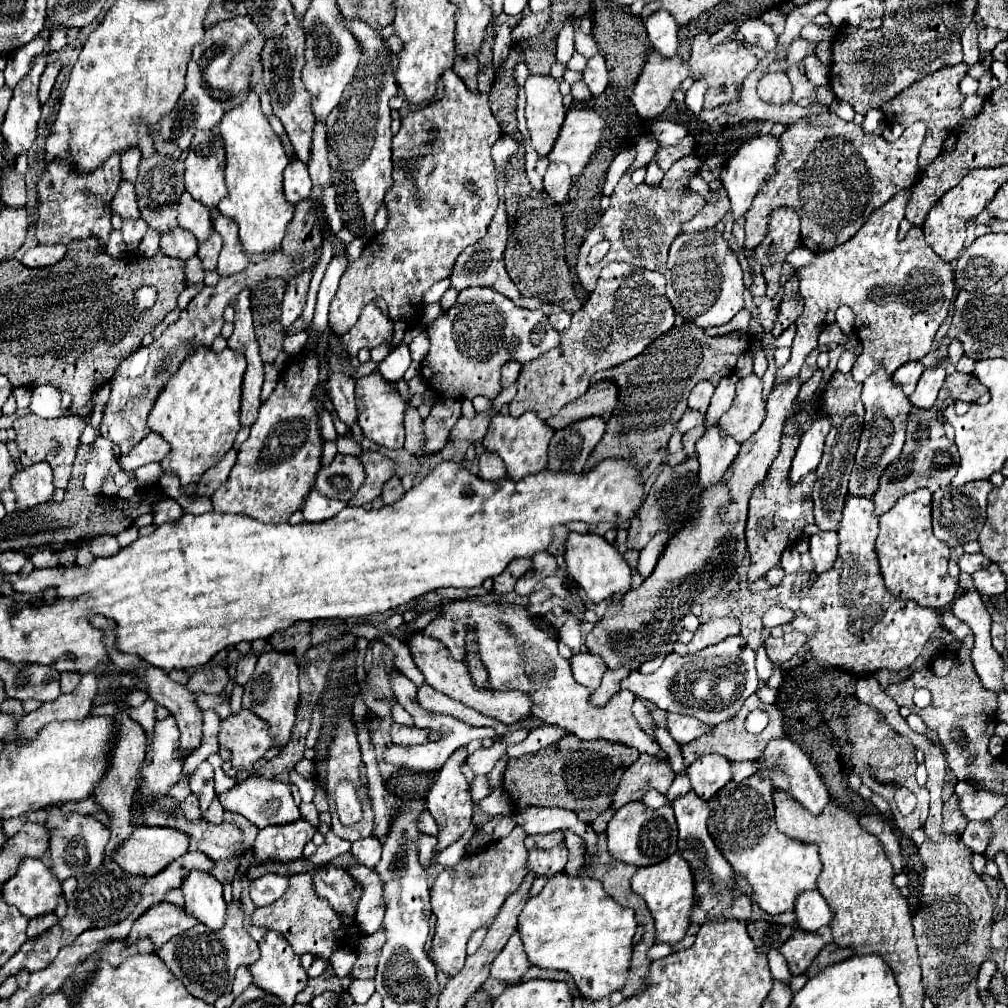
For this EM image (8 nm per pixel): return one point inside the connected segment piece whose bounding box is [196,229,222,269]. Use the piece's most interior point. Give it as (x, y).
(208, 251)

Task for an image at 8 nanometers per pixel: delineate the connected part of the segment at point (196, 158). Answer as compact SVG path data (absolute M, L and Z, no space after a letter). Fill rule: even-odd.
M196 131L184 161L186 191L208 207L228 195L224 181L224 145L210 131Z

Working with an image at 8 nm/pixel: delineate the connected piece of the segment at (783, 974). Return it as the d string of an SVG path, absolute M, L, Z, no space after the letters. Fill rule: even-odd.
M772 949L772 951L768 953L768 961L770 961L770 971L772 971L772 977L776 977L776 979L780 979L780 981L788 983L792 975L790 975L790 971L788 971L788 965L786 965L784 957L780 955L780 951Z

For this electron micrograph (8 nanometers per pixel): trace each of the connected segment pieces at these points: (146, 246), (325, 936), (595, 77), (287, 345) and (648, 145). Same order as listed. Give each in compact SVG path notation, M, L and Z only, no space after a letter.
M148 227L148 231L146 231L146 235L142 237L142 241L140 241L140 245L138 245L138 253L140 255L144 255L144 257L152 257L160 247L158 247L158 239L160 237L160 233L156 231L156 229L152 229L152 227Z
M308 871L292 875L290 877L290 887L282 895L282 899L274 901L272 905L258 907L252 915L252 923L260 925L260 927L266 927L266 929L272 929L272 931L280 931L282 935L286 935L288 943L292 945L292 949L298 955L310 953L312 957L320 957L320 959L326 961L326 967L332 965L330 963L332 953L342 947L340 945L342 939L338 937L338 933L342 929L342 921L334 913L330 903L316 895L316 891L312 887L312 875Z
M596 53L594 57L590 57L586 69L582 71L582 75L584 75L584 81L586 81L588 89L590 89L590 93L594 97L600 95L606 89L606 85L608 85L608 71L606 71L604 57L600 53Z
M301 331L294 335L287 335L283 342L283 350L286 351L290 357L294 357L294 355L300 353L300 349L304 347L307 339L308 333L306 331Z
M644 135L637 141L635 147L636 158L626 173L631 174L633 171L646 166L656 154L659 143L652 135Z

